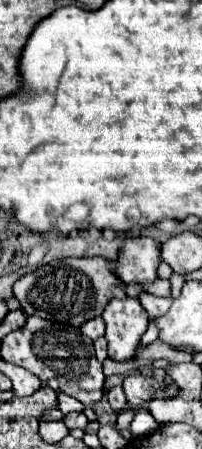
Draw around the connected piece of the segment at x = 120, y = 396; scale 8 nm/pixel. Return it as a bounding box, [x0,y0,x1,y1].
[108,385,128,411]

